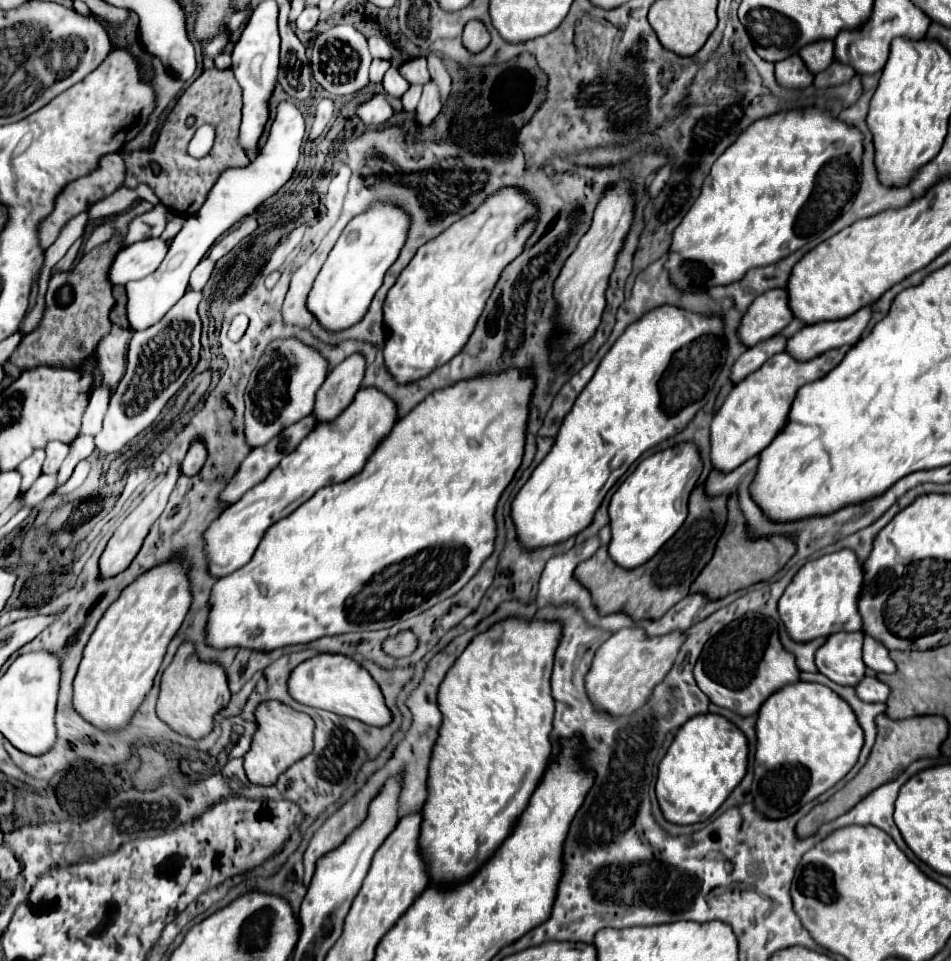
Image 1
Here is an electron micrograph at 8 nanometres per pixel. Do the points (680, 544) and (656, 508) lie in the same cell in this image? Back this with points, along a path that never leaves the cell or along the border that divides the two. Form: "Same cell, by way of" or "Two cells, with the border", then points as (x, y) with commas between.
Two cells, with the border (660, 549), (668, 540), (671, 540), (671, 537), (675, 536), (675, 533), (678, 533), (686, 518)

